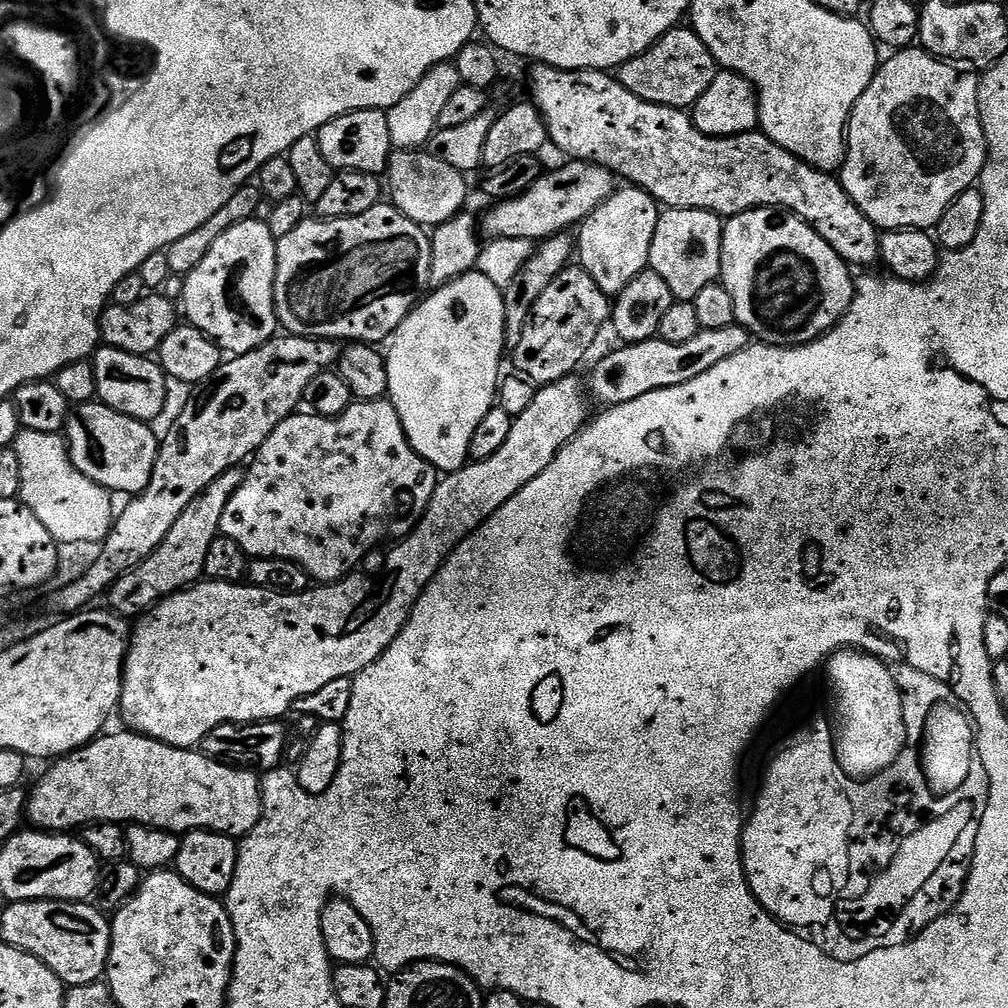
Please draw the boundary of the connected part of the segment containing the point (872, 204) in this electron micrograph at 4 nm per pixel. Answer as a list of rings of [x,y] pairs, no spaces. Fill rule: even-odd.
[[[913,46],[902,48],[891,53],[888,61],[877,67],[870,86],[858,98],[854,106],[852,116],[848,120],[848,156],[844,159],[844,167],[838,173],[840,185],[850,194],[850,198],[870,218],[870,222],[880,230],[932,230],[937,222],[946,214],[946,210],[968,188],[973,187],[979,181],[984,172],[984,166],[988,163],[988,143],[984,137],[984,127],[980,117],[980,82],[981,77],[975,71],[965,70],[955,63],[942,60],[938,56],[932,56],[925,52],[923,47]]]

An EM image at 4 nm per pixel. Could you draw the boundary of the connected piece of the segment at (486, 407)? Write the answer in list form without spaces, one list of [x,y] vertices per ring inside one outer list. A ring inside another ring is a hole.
[[[475,270],[448,284],[441,284],[432,291],[417,303],[390,337],[386,348],[387,399],[398,410],[398,418],[412,449],[435,466],[437,473],[447,474],[469,463],[470,438],[474,438],[474,430],[478,430],[482,418],[486,418],[486,414],[497,403],[498,385],[502,379],[500,359],[504,352],[506,356],[506,310],[503,291],[494,286],[490,278]]]

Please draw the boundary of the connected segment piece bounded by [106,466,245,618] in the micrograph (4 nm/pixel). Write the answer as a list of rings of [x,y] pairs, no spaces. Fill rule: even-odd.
[[[237,466],[214,478],[214,482],[210,482],[210,486],[206,486],[206,490],[202,490],[186,510],[182,510],[178,522],[174,522],[170,534],[162,538],[160,545],[137,568],[112,581],[106,593],[107,607],[118,616],[136,618],[147,613],[159,600],[197,583],[204,576],[206,550],[210,550],[210,542],[221,535],[220,523],[222,514],[226,514],[226,502],[230,502],[238,486],[242,486],[244,474],[245,469]]]

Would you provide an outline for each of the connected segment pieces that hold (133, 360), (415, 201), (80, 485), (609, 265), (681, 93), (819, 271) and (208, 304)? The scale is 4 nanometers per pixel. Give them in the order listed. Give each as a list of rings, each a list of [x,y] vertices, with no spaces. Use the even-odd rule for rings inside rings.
[[[100,346],[91,357],[90,363],[99,403],[110,406],[130,418],[145,422],[152,422],[152,419],[163,410],[164,403],[168,400],[170,380],[155,359],[135,356],[126,350]]]
[[[396,150],[388,160],[386,188],[392,191],[390,203],[406,218],[421,226],[439,226],[465,211],[468,184],[465,173],[454,170],[427,150]],[[388,179],[388,180],[387,180]]]
[[[21,430],[14,443],[18,454],[18,466],[22,466],[22,486],[19,499],[50,530],[57,545],[99,545],[112,531],[114,508],[113,493],[98,482],[86,478],[82,470],[72,464],[68,456],[65,437],[60,434],[42,434]]]
[[[620,186],[613,192],[612,197],[598,210],[594,210],[579,225],[578,264],[585,268],[598,282],[598,290],[602,290],[609,298],[620,295],[638,274],[649,267],[650,246],[654,242],[654,230],[658,230],[661,205],[645,190],[635,186]]]
[[[684,27],[672,28],[641,56],[635,56],[621,64],[618,69],[621,86],[630,90],[630,94],[651,104],[681,110],[691,109],[698,102],[698,98],[706,94],[710,82],[714,82],[718,65],[700,35],[691,27]]]
[[[752,208],[749,212],[731,217],[724,224],[720,280],[730,298],[734,298],[736,323],[759,343],[796,348],[826,335],[850,310],[852,299],[856,296],[852,272],[853,269],[808,223],[791,212]]]
[[[254,219],[246,222],[238,222],[238,226],[230,226],[230,230],[226,230],[226,234],[222,234],[222,238],[218,238],[218,242],[214,242],[214,246],[210,246],[210,254],[206,254],[206,258],[202,258],[202,262],[198,262],[198,266],[189,276],[184,277],[185,290],[182,297],[182,312],[188,315],[187,323],[191,327],[202,330],[202,334],[209,336],[213,342],[217,344],[225,353],[232,356],[241,356],[250,350],[254,350],[258,346],[262,346],[267,340],[273,339],[278,332],[278,321],[276,319],[276,303],[274,302],[274,278],[276,277],[276,241],[270,234],[267,223],[256,221]]]

